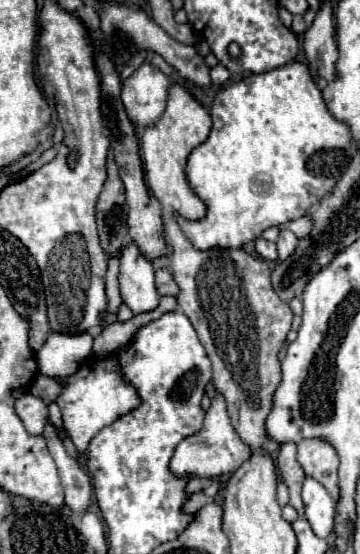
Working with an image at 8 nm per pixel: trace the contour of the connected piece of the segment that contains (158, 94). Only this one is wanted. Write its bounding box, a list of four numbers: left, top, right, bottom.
[121,64,169,132]

